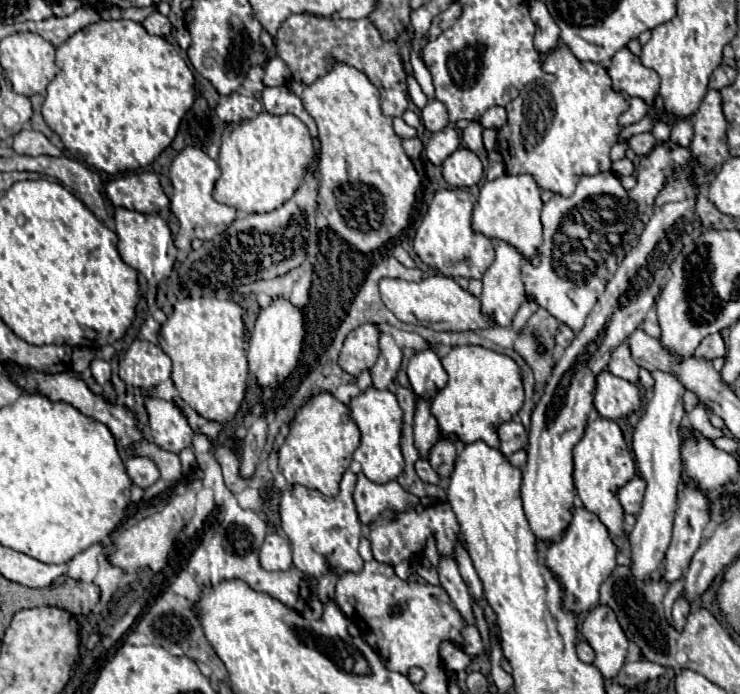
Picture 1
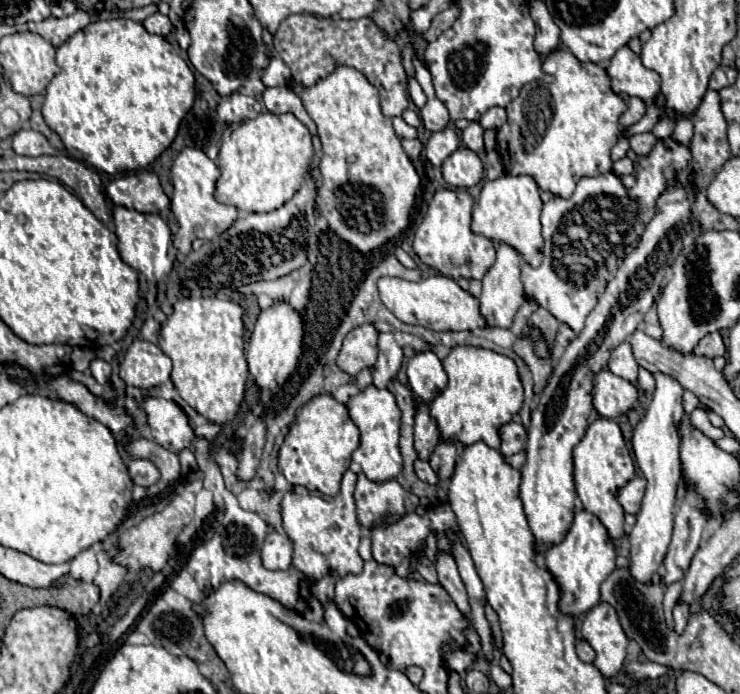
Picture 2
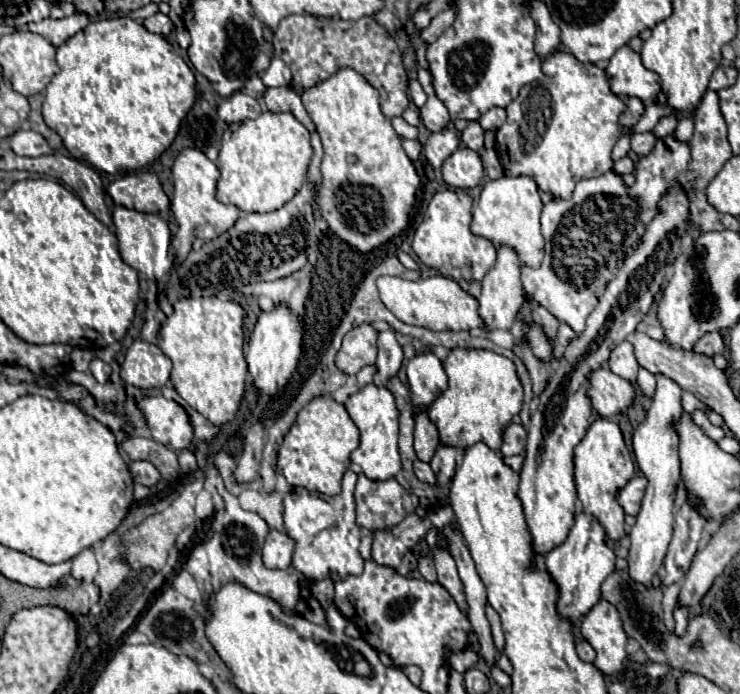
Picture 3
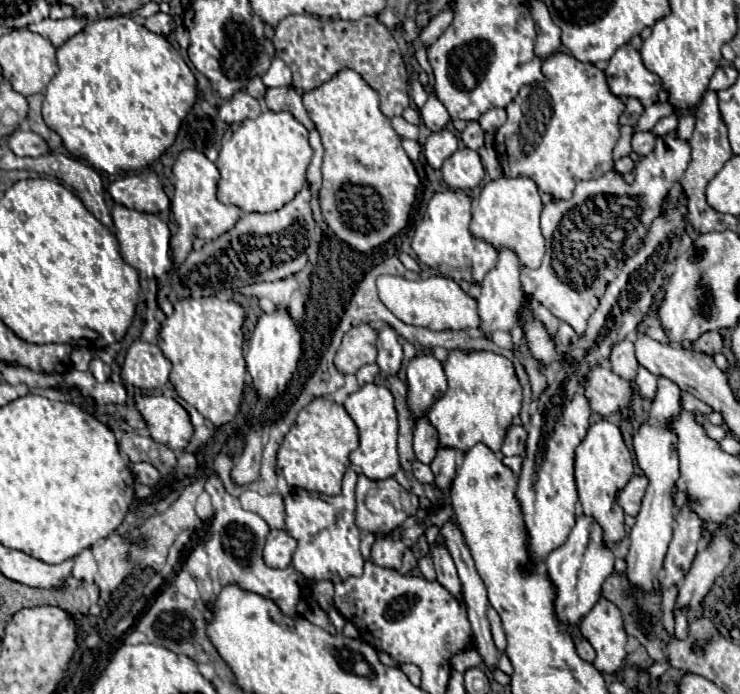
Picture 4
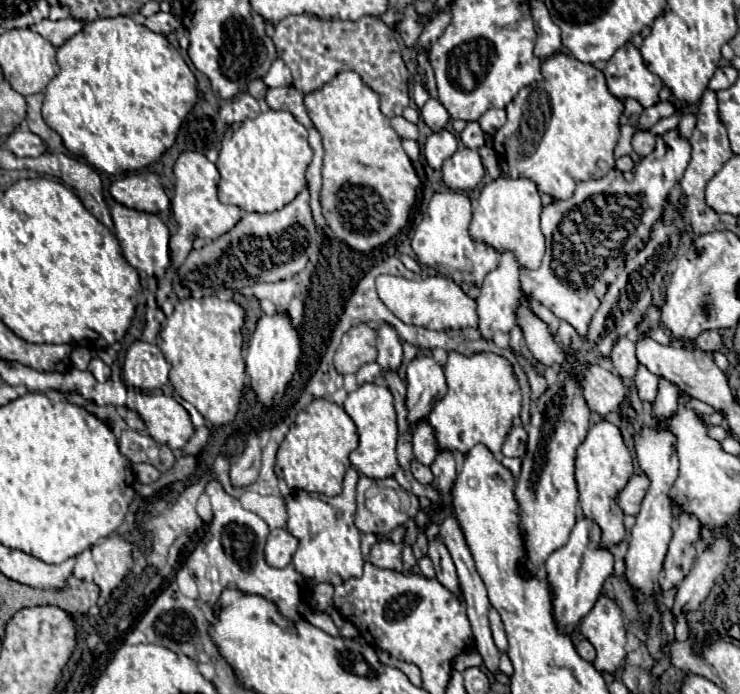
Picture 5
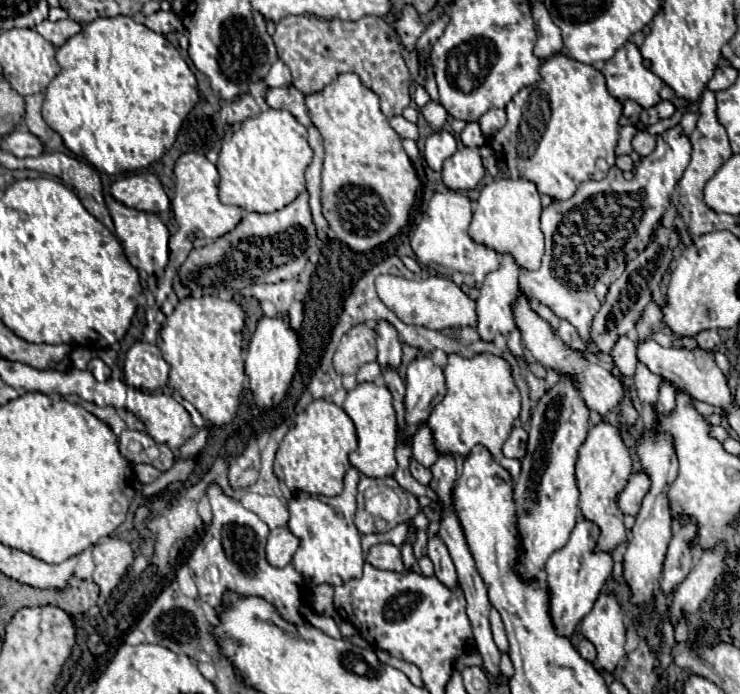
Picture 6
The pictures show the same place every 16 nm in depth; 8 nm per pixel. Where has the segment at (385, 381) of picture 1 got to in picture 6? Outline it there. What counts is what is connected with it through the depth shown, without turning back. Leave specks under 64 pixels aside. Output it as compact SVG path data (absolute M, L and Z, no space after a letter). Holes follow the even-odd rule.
M378 320L376 326L376 334L378 334L378 364L380 366L400 366L402 360L402 344L398 338L396 328L386 322L386 320Z

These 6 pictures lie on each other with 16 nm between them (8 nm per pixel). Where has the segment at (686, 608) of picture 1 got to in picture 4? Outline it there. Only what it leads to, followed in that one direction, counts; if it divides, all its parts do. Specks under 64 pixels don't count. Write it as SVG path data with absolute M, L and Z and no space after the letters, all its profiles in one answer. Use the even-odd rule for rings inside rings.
M686 610L676 612L676 638L684 638L688 634L688 620L686 620Z

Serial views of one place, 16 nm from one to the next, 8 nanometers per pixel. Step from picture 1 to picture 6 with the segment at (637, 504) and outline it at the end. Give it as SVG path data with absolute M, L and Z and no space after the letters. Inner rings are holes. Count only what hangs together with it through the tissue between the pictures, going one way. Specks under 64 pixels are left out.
M636 472L630 476L624 492L618 496L618 506L624 514L636 516L640 512L640 504L650 488L650 480L646 472Z

